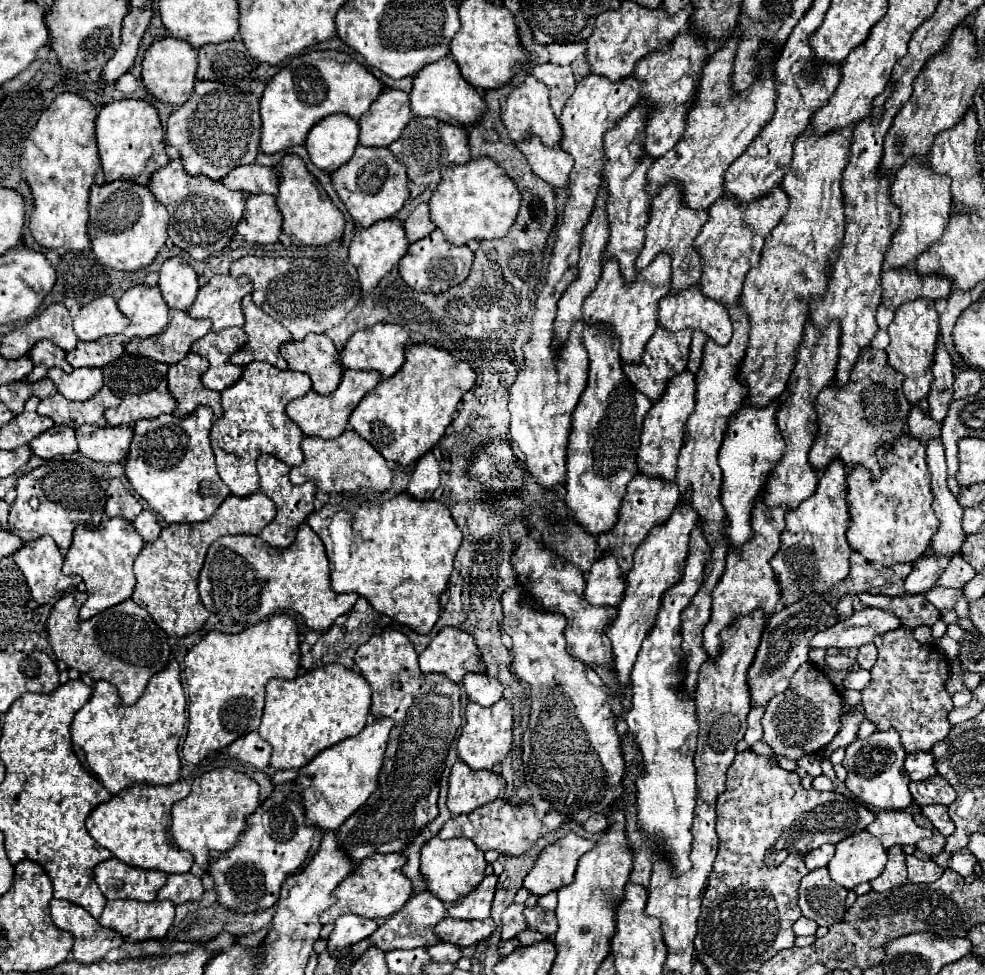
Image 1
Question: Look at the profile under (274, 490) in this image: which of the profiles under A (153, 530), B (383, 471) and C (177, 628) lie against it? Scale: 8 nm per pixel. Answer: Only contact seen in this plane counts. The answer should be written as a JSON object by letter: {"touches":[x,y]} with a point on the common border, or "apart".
{"A":"apart","B":{"touches":[300,483]},"C":{"touches":[275,508]}}

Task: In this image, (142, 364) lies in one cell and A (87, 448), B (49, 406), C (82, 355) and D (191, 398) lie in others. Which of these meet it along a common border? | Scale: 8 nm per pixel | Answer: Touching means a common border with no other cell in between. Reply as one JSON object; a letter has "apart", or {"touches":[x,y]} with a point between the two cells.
{"A":{"touches":[120,425]},"B":{"touches":[111,407]},"C":{"touches":[112,361]},"D":{"touches":[169,390]}}

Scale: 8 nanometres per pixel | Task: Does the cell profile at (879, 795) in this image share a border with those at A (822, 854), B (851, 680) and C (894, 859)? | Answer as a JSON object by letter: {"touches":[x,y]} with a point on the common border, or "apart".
{"A":"apart","B":"apart","C":"apart"}

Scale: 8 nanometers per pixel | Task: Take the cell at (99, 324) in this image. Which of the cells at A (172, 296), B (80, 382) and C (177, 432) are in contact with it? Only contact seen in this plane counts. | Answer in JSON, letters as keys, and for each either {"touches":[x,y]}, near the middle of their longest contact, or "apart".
{"A":"apart","B":"apart","C":"apart"}

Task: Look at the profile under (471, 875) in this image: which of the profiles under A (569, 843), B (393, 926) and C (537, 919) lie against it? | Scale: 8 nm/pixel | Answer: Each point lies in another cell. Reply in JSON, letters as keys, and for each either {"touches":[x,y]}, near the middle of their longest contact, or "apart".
{"A":"apart","B":{"touches":[437,897]},"C":"apart"}

